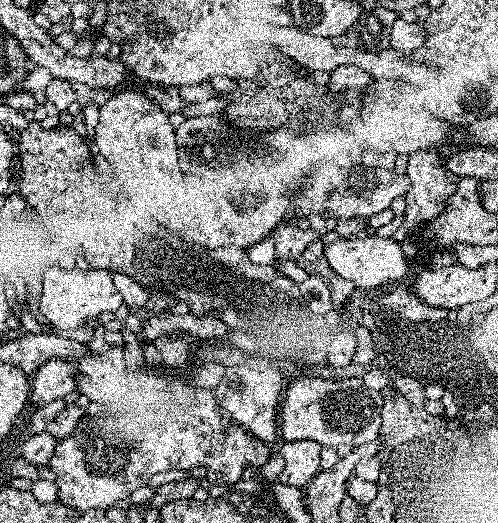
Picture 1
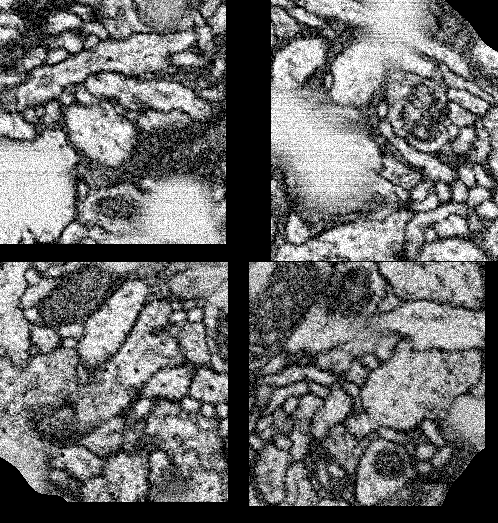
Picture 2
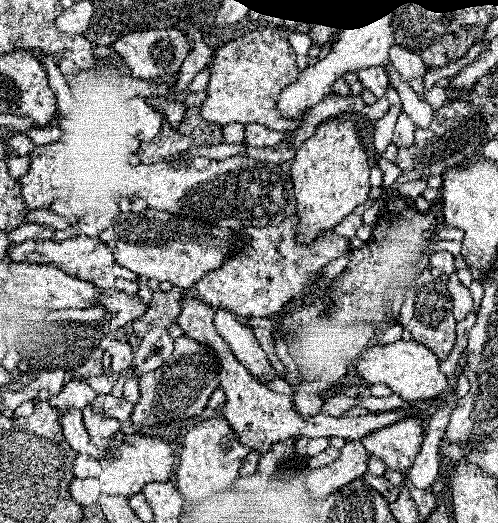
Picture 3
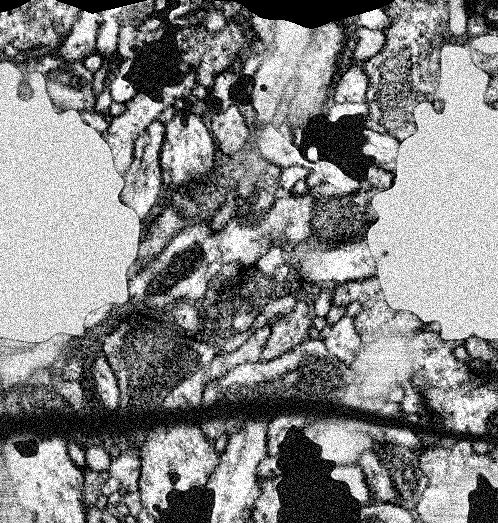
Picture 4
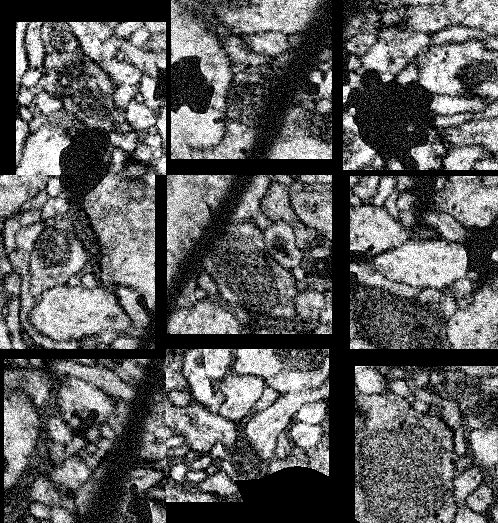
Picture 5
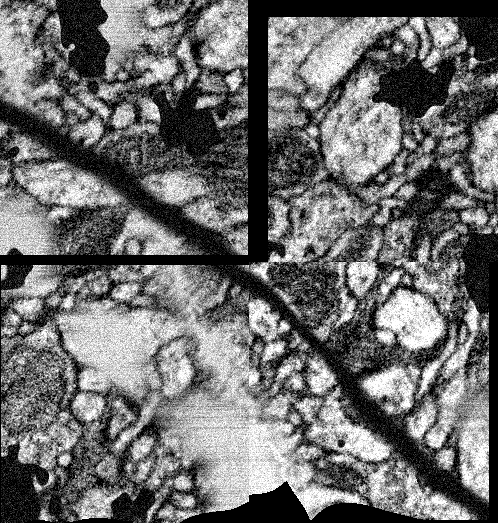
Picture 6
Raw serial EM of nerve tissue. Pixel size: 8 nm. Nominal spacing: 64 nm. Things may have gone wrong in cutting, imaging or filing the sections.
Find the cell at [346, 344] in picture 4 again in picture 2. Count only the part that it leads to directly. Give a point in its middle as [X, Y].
[191, 343]

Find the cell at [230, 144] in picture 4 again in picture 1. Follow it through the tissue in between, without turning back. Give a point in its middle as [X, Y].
[302, 458]

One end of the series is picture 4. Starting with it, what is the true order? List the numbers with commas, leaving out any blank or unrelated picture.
4, 2, 6, 3, 5, 1

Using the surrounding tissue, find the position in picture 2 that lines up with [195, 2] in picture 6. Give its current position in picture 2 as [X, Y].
[401, 438]

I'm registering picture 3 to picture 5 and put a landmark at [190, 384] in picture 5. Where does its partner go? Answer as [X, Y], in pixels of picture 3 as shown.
[236, 469]

